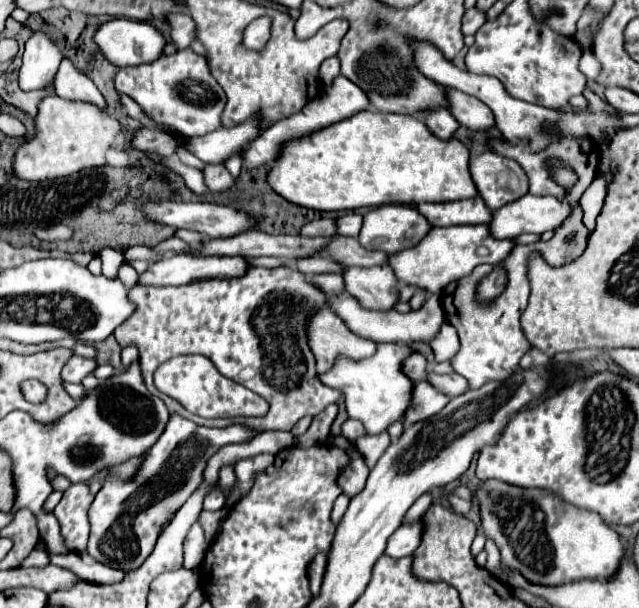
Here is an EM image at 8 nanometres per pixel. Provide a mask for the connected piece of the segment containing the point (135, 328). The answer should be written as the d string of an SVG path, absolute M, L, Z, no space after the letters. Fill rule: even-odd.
M281 266L281 268L251 268L241 278L215 278L215 280L199 280L185 286L133 286L129 290L129 300L135 304L135 312L115 328L115 338L121 346L135 344L139 348L139 364L145 378L145 386L151 390L151 394L159 396L169 412L177 412L187 420L199 420L199 426L229 426L229 424L247 424L255 426L257 432L265 430L289 430L299 418L303 416L317 416L323 412L329 404L335 404L339 400L339 392L333 388L327 388L319 382L317 370L315 370L315 358L309 354L309 348L305 346L305 314L309 310L315 310L325 304L325 294L319 292L315 286L307 282L307 276ZM181 354L201 354L207 356L215 368L225 376L239 384L243 384L249 390L255 390L259 396L263 396L269 402L269 412L263 418L217 418L217 420L205 420L191 416L177 400L159 394L159 390L153 384L155 370L167 362L173 356Z

